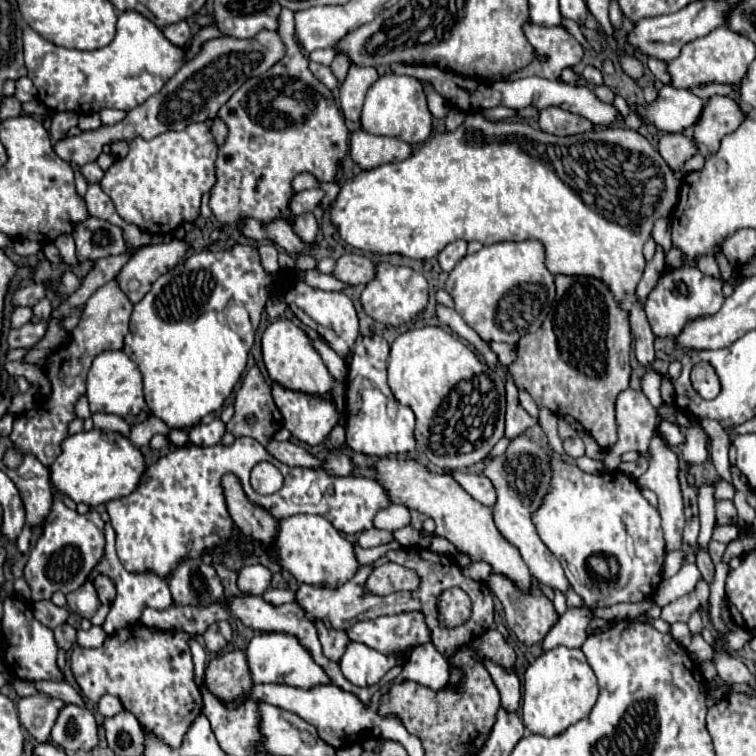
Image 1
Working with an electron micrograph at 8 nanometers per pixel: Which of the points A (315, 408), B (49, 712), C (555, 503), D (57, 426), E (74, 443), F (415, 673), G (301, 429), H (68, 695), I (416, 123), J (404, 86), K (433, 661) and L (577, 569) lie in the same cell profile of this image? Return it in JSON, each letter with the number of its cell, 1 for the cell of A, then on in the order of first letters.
{"A":1,"B":2,"C":3,"D":4,"E":5,"F":6,"G":1,"H":7,"I":8,"J":8,"K":6,"L":3}

